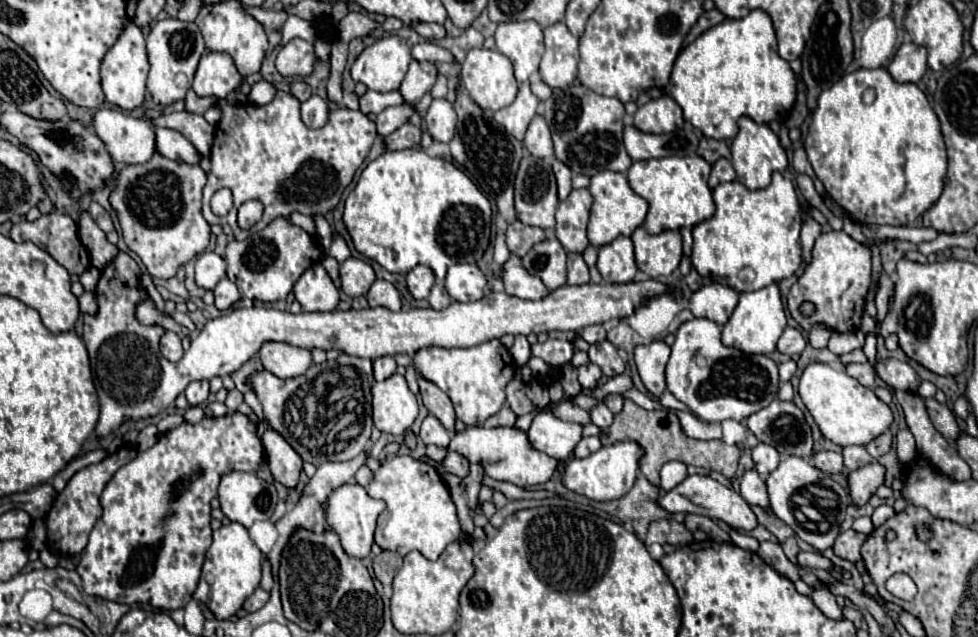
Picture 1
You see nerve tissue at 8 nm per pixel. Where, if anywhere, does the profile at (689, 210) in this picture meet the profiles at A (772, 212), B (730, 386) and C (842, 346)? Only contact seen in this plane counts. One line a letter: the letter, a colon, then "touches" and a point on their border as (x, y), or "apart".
A: touches (713, 213)
B: apart
C: apart

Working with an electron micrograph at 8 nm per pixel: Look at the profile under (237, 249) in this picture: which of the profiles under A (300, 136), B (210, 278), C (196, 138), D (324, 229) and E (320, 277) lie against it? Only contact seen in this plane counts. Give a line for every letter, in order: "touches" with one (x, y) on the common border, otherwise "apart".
A: touches (261, 229)
B: touches (225, 267)
C: apart
D: touches (320, 244)
E: touches (304, 272)

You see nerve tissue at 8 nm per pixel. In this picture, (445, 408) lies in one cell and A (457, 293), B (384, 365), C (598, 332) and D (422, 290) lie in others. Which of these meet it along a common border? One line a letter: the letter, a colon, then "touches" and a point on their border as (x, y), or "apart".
A: apart
B: apart
C: apart
D: apart

